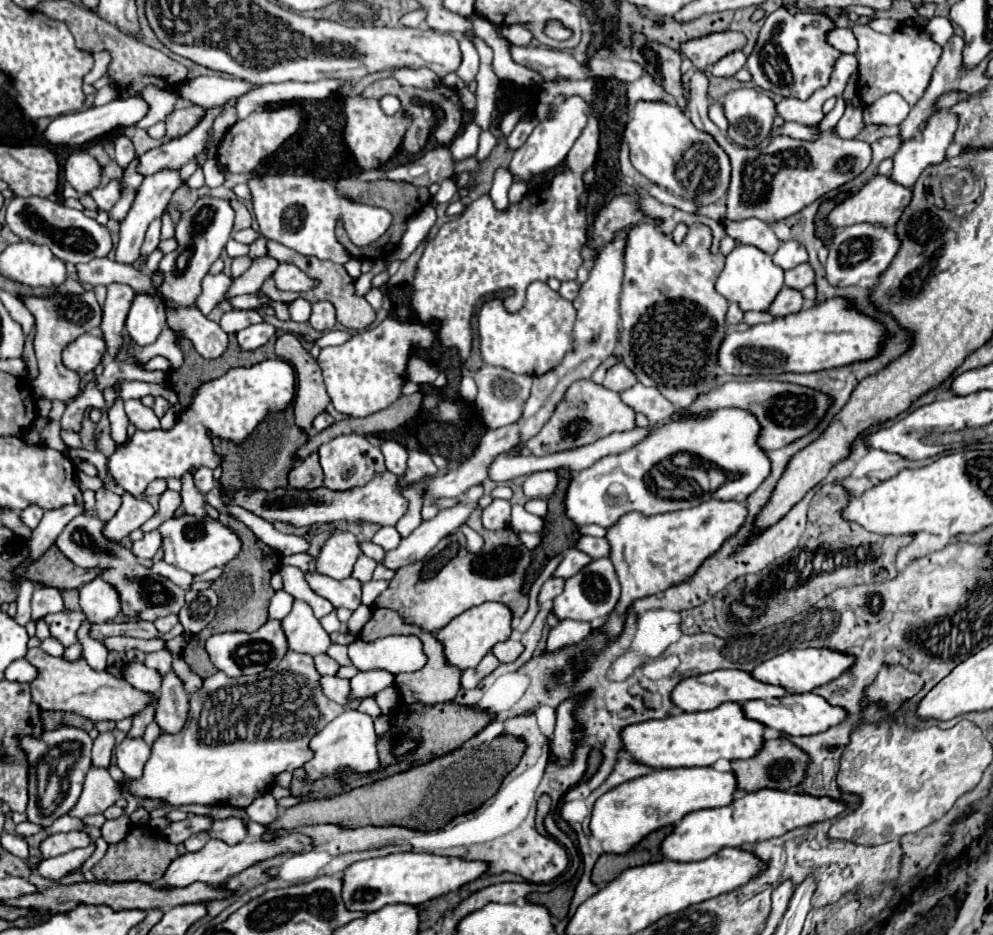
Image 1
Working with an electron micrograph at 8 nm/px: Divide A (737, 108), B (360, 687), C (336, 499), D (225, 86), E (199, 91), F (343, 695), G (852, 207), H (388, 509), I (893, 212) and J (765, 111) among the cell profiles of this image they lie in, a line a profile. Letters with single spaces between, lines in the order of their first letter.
A J
B
C H
D E
F
G I

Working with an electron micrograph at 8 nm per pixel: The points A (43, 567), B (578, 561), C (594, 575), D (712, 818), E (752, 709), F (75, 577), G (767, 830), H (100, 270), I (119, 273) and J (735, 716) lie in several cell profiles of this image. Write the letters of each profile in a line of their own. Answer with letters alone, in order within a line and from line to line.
A F
B
C
D G
E
H I
J

